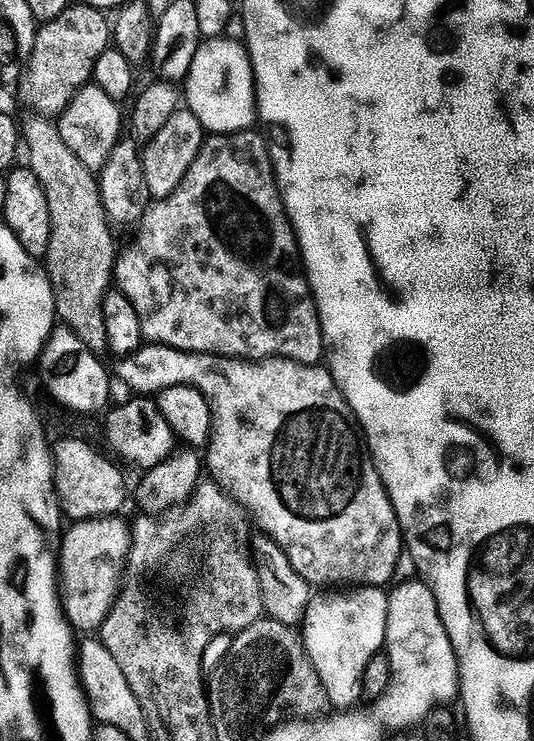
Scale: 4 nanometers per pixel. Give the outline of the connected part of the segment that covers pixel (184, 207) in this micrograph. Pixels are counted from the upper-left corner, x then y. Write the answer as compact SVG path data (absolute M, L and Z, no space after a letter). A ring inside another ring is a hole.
M256 130L237 132L229 135L216 149L212 156L205 155L196 161L192 171L188 173L187 183L166 200L159 201L156 213L151 213L147 221L148 229L140 240L140 249L123 249L117 259L114 273L118 288L132 300L141 318L141 328L144 330L145 341L154 344L164 344L168 348L177 348L183 352L199 352L201 356L230 356L237 360L267 360L278 357L281 352L316 352L316 324L321 316L312 316L312 311L318 304L300 302L297 310L292 313L296 320L296 328L282 328L280 316L280 332L276 328L268 328L268 320L264 320L264 276L260 272L252 272L248 264L240 264L232 252L228 252L228 244L216 236L216 228L212 224L220 224L220 220L228 220L232 216L232 208L240 212L252 212L252 224L260 228L264 224L264 232L268 232L268 272L272 276L284 276L280 268L276 268L276 260L284 256L284 252L292 252L292 243L298 239L295 227L286 211L285 204L272 204L272 208L260 208L260 188L272 188L278 183L278 176L268 176L268 172L248 172L248 168L236 168L236 172L228 172L232 168L232 160L228 156L264 156L270 147L268 140L263 140ZM204 200L224 200L224 212L208 212L208 204Z

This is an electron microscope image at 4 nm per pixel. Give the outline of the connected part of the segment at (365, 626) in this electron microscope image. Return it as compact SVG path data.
M367 586L359 587L348 596L340 596L328 601L322 608L322 614L314 624L307 626L304 634L304 648L308 651L320 672L321 682L328 688L330 706L338 712L349 711L359 698L363 697L364 690L362 679L372 661L381 653L379 652L383 644L387 643L388 634L388 614L389 614L389 595L385 589L370 588Z

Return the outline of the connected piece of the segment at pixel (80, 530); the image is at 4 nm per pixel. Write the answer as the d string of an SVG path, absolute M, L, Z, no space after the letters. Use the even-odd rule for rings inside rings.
M124 518L81 520L65 531L58 548L58 587L62 593L64 615L77 633L99 633L120 591L128 552L132 549L132 530Z

